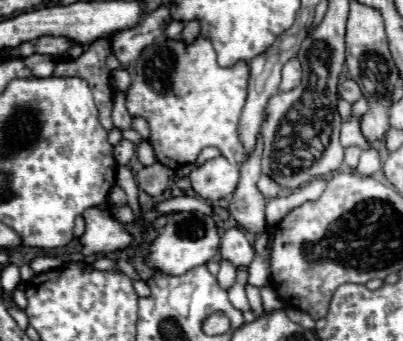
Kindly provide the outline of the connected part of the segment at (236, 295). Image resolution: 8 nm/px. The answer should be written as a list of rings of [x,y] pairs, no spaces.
[[[240,267],[240,269],[238,269],[238,279],[236,279],[236,285],[234,285],[232,289],[228,289],[228,297],[230,297],[232,305],[234,305],[236,309],[240,309],[240,311],[248,311],[248,309],[250,309],[250,303],[248,303],[246,293],[244,293],[246,277],[248,277],[246,269],[244,269],[244,267]]]

